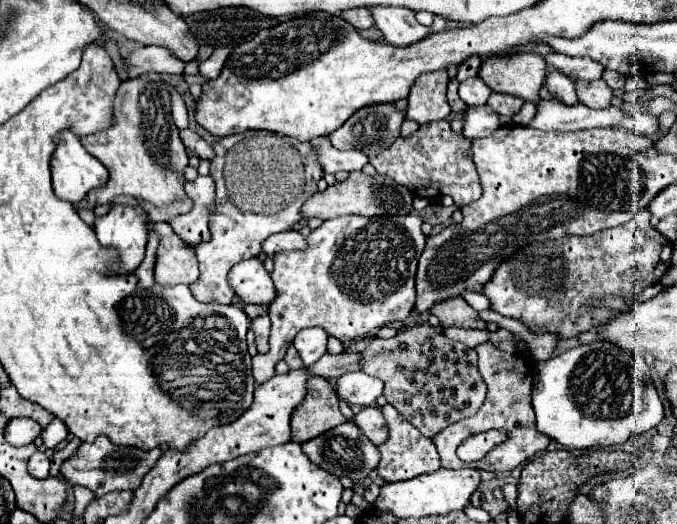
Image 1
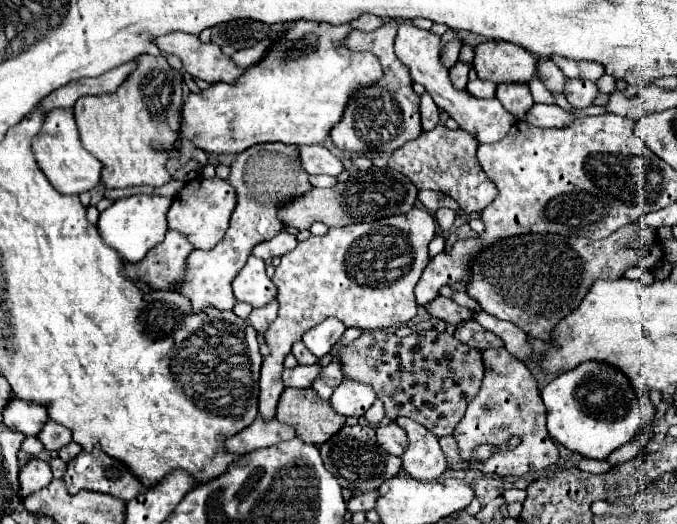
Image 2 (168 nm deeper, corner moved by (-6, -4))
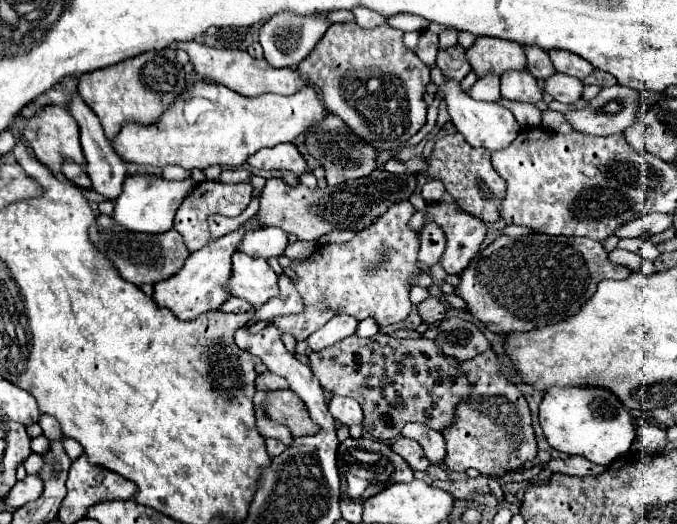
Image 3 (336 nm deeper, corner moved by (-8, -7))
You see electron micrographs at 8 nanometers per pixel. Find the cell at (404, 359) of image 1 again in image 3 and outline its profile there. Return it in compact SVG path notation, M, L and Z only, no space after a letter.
M382 333L368 339L350 335L324 351L310 353L308 361L308 367L312 369L324 391L330 391L334 395L346 395L360 403L364 411L364 429L378 441L392 441L400 437L402 425L410 421L418 421L436 431L442 431L452 423L456 405L464 397L468 397L472 389L468 379L464 379L464 375L458 371L460 363L456 359L440 355L436 343L430 339L396 339Z

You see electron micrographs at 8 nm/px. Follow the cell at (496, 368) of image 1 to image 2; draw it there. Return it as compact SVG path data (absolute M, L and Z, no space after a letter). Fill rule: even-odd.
M506 348L482 352L482 360L486 368L482 388L478 396L468 404L464 418L452 432L452 438L456 440L460 450L460 458L468 460L464 462L466 464L464 470L480 470L488 476L500 476L500 478L506 478L506 476L522 478L528 472L548 468L558 460L558 448L546 432L544 404L540 398L538 382L520 360L516 360L512 354L506 352ZM510 436L522 438L518 448L512 448L512 450L502 448L484 462L476 462L472 458L472 450L478 444L502 446Z

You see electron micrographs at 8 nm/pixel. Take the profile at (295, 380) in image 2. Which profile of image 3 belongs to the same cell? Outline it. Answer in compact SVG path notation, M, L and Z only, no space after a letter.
M262 373L256 377L256 389L258 391L274 391L274 389L288 389L288 381L282 379L280 375L272 373Z

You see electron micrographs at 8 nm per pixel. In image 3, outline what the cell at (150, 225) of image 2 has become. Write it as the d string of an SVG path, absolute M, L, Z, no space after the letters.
M142 173L142 175L128 175L124 181L124 191L114 203L114 219L122 227L138 233L164 233L172 229L172 221L176 215L176 209L192 193L192 189L198 183L194 179L182 179L182 181L168 181L154 173Z

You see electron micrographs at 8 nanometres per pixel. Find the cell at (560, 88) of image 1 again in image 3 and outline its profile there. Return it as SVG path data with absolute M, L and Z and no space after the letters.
M524 47L526 51L526 69L536 77L536 79L546 79L548 75L554 73L554 67L552 67L552 61L548 57L548 53L540 47Z

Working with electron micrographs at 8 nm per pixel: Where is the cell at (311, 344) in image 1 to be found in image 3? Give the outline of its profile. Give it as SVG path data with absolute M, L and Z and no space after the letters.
M336 315L324 327L314 331L306 341L312 347L312 351L320 351L338 343L340 339L354 335L356 327L358 327L358 319L352 319L350 315Z

